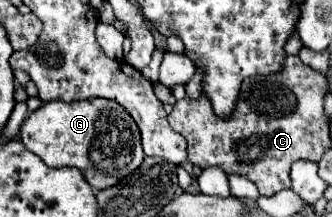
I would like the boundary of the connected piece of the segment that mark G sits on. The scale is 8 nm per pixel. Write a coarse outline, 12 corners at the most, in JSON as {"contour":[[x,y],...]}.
{"contour":[[45,102],[19,138],[95,190],[145,158],[117,102]]}

